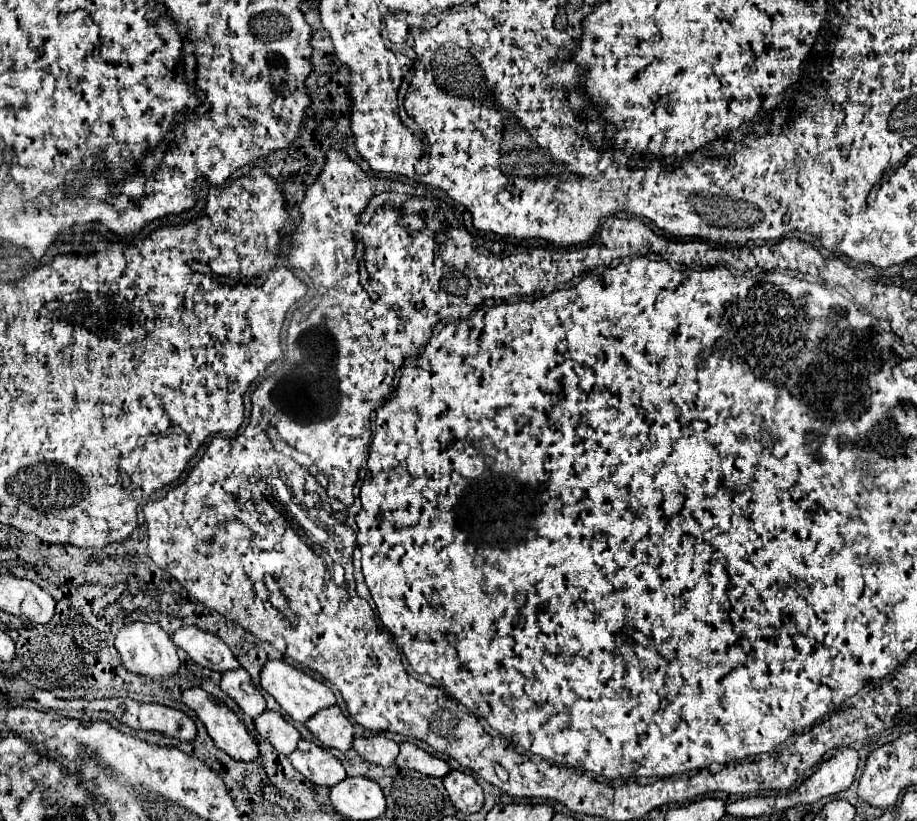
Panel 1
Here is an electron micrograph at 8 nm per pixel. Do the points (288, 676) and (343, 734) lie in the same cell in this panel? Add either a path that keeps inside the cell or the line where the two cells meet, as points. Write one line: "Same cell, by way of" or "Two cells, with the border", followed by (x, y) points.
Two cells, with the border (305, 724), (321, 709), (336, 705)

